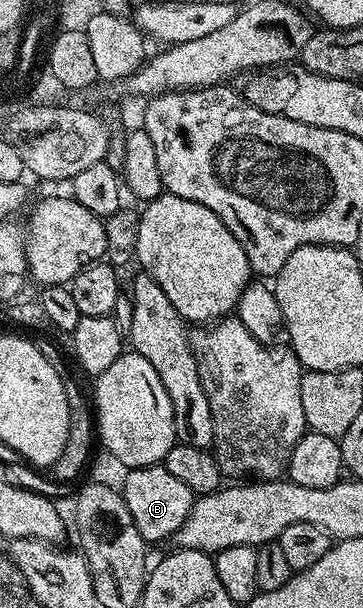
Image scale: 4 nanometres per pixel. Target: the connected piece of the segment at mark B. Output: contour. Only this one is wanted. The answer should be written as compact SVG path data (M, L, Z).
M161 463L130 469L124 475L125 485L120 486L121 494L125 496L127 511L131 511L135 527L139 527L139 535L143 535L146 543L168 542L179 527L183 527L183 519L187 519L195 495Z

